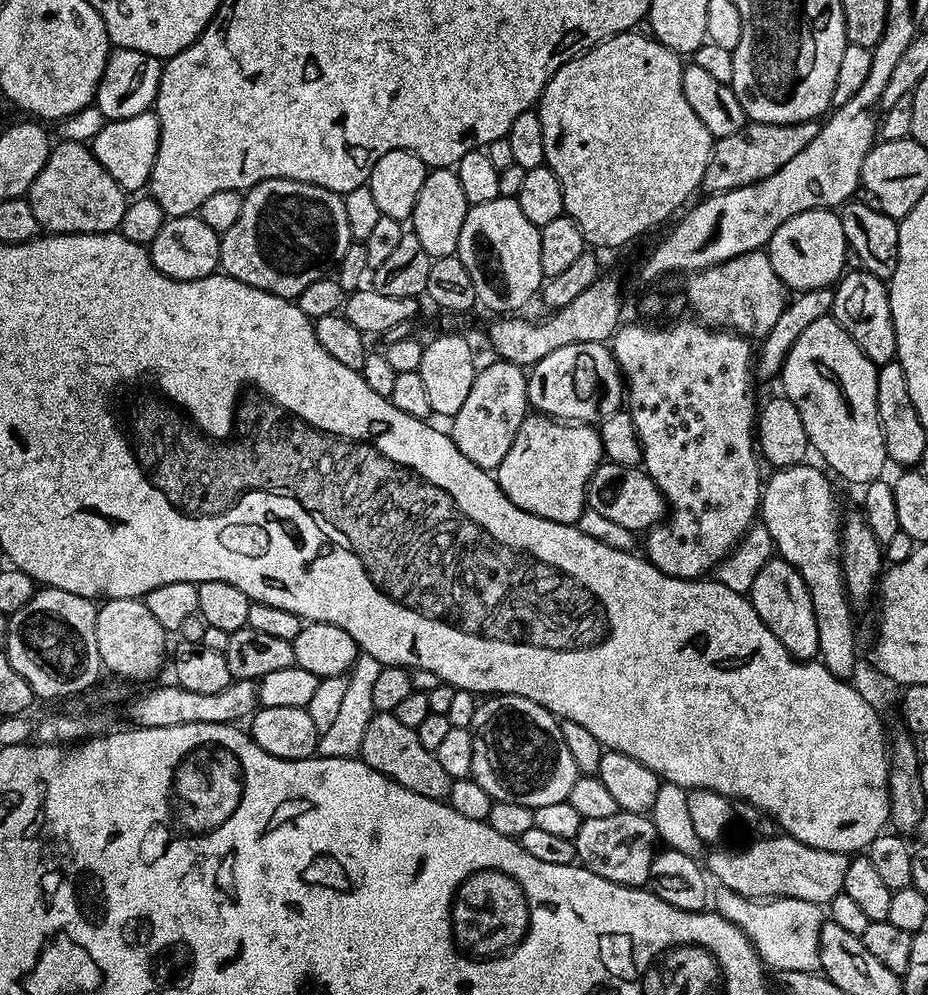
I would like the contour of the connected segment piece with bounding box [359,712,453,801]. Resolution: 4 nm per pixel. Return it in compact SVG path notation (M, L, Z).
M376 712L373 715L370 726L366 726L366 735L362 738L362 750L359 759L374 770L378 770L378 774L398 782L398 786L406 786L406 790L414 790L414 794L422 794L422 798L443 801L448 799L453 781L452 776L446 774L446 770L442 770L442 765L438 762L435 752L426 750L426 746L422 746L422 742L418 742L415 728L402 726L402 722L398 722L398 718L394 718L390 712Z

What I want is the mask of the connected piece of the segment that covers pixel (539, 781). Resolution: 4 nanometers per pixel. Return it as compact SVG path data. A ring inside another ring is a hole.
M496 694L485 700L488 700L485 704L484 701L477 703L474 722L470 729L472 733L472 741L474 742L474 762L472 763L471 779L476 780L478 786L482 786L482 790L486 790L486 794L492 796L493 801L501 800L502 802L518 802L522 806L526 806L533 810L538 806L551 806L554 802L567 800L578 773L574 766L574 758L570 755L568 747L566 747L566 742L562 742L560 720L553 716L552 713L547 712L542 706L538 706L538 702L530 702L530 698L522 698L521 696L501 696Z

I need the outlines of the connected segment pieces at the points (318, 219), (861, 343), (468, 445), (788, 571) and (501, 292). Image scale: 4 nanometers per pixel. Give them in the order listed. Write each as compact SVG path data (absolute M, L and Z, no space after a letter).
M278 178L256 184L244 192L242 214L238 222L220 236L220 268L223 275L232 276L250 288L275 296L299 298L310 282L325 279L331 270L339 269L346 250L353 243L350 222L346 222L344 197L310 182Z
M845 271L835 285L834 306L830 315L840 323L842 330L846 330L846 334L850 334L850 338L854 338L862 354L866 354L866 358L870 358L873 364L889 364L896 359L896 331L892 321L887 283L869 272L855 271Z
M499 358L493 359L493 364L488 364L477 371L474 378L474 386L470 386L470 394L466 402L462 402L462 410L451 417L450 435L452 443L459 450L461 456L470 458L474 466L494 470L506 458L506 450L510 450L510 442L514 442L514 434L518 434L518 426L522 426L524 417L529 415L530 405L528 403L528 377L525 369L510 361Z
M773 558L758 570L758 578L754 578L754 586L750 593L754 610L758 610L758 618L766 622L766 626L774 640L780 643L791 656L797 660L815 661L820 655L818 650L818 622L814 618L814 606L810 602L810 590L806 582L790 566L779 558Z
M506 196L498 197L494 202L482 202L473 204L466 214L466 222L462 222L462 234L458 234L458 246L456 252L459 255L462 266L470 270L470 278L474 282L477 301L485 304L492 314L516 314L520 307L531 296L539 293L545 276L542 274L542 242L540 241L540 229L522 214L522 206L518 206L515 198Z

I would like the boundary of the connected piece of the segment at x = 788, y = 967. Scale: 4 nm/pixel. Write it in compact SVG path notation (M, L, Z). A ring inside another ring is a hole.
M720 886L714 892L714 908L723 919L731 922L732 927L747 934L748 943L754 945L769 969L781 972L815 972L819 969L820 927L826 919L825 913L820 913L823 912L821 905L785 896L751 900L732 888Z

